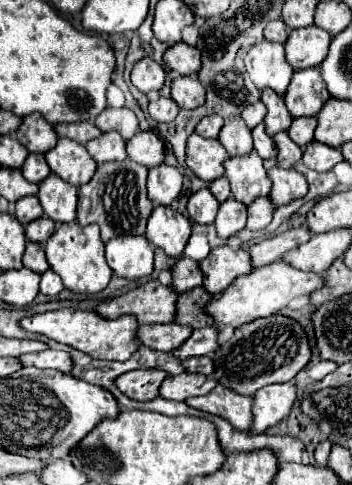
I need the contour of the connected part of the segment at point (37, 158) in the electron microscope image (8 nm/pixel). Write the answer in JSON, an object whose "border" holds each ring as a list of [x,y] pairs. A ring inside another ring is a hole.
{"border":[[[29,154],[27,160],[25,160],[25,164],[23,164],[23,168],[21,168],[21,172],[23,172],[23,176],[29,182],[35,182],[35,184],[39,184],[41,180],[45,180],[51,174],[51,170],[49,170],[43,154]]]}

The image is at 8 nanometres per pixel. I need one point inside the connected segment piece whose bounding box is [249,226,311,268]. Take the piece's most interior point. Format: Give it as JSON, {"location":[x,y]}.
{"location":[270,250]}

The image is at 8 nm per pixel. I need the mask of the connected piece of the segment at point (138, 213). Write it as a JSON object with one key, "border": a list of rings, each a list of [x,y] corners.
{"border":[[[125,158],[123,162],[105,162],[97,166],[91,182],[79,188],[79,204],[77,204],[77,222],[99,224],[101,240],[109,242],[115,236],[123,234],[145,234],[147,218],[153,212],[153,202],[147,196],[147,168]]]}

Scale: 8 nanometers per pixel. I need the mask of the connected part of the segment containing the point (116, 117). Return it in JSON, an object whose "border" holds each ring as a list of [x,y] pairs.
{"border":[[[107,106],[107,108],[97,116],[95,124],[97,124],[103,132],[111,132],[111,130],[119,132],[125,140],[133,138],[135,132],[139,130],[137,116],[135,116],[135,112],[129,110],[129,108],[109,108],[109,106]]]}

